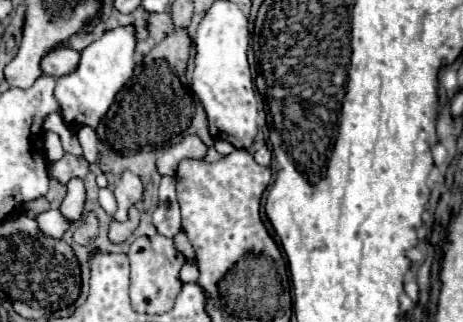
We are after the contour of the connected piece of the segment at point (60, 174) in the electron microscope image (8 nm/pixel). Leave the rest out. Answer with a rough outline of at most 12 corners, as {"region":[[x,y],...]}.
{"region":[[71,154],[49,162],[49,178],[67,184],[75,176],[87,174],[85,160]]}

